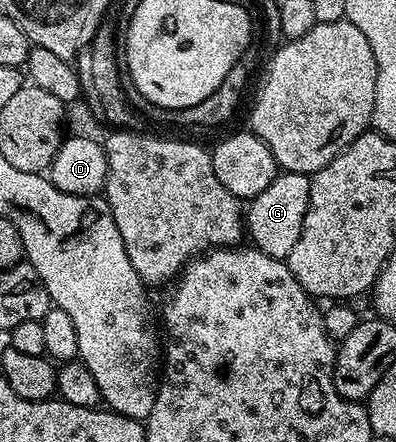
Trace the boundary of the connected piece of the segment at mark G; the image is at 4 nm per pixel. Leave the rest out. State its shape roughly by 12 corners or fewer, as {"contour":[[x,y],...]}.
{"contour":[[282,171],[248,201],[252,247],[288,261],[311,186]]}

